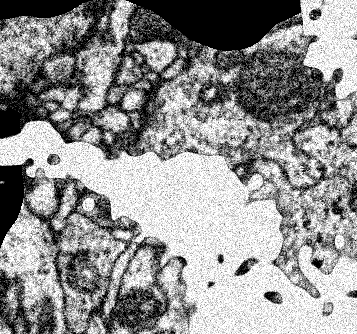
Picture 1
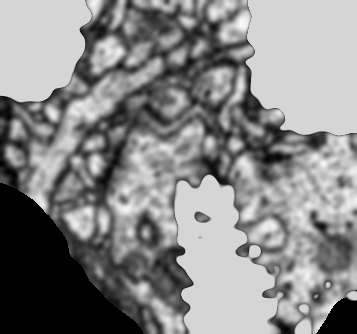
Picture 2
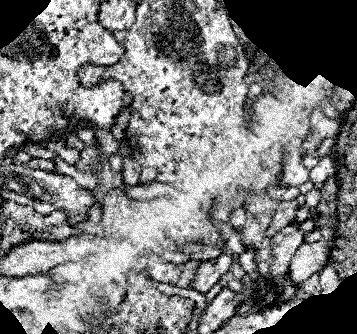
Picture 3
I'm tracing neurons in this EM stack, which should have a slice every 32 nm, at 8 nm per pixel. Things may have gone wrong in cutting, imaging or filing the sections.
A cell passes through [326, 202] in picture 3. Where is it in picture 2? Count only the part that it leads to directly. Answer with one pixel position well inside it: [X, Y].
[15, 154]

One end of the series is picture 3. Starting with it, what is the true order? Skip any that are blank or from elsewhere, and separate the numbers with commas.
3, 1, 2

